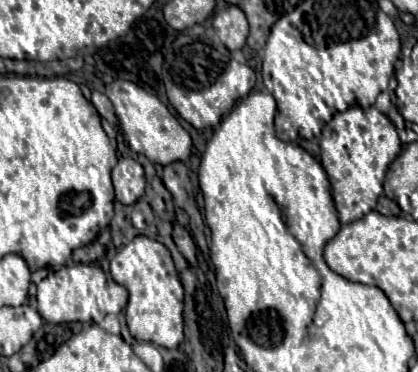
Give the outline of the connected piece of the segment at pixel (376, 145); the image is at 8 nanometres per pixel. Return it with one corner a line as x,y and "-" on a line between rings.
352,106
346,112
334,114
334,118
324,126
320,150
322,166
330,176
332,198
338,218
342,224
348,224
360,220
364,214
374,210
378,196
383,192
384,174
390,162
400,154
402,142
394,124
374,106

